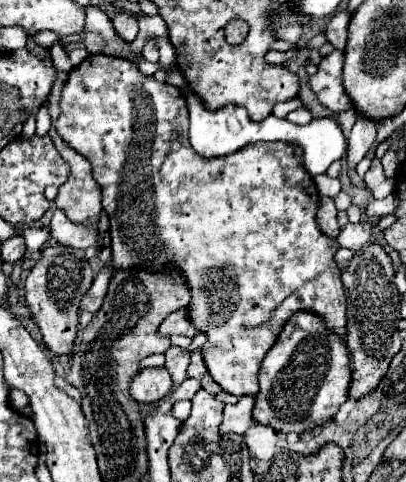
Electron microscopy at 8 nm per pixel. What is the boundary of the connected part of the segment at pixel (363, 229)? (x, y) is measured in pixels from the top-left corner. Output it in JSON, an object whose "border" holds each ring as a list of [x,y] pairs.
{"border":[[[358,222],[358,224],[346,224],[336,242],[340,248],[350,248],[352,252],[360,252],[364,248],[364,244],[370,242],[370,234],[372,234],[374,224],[372,222]]]}

